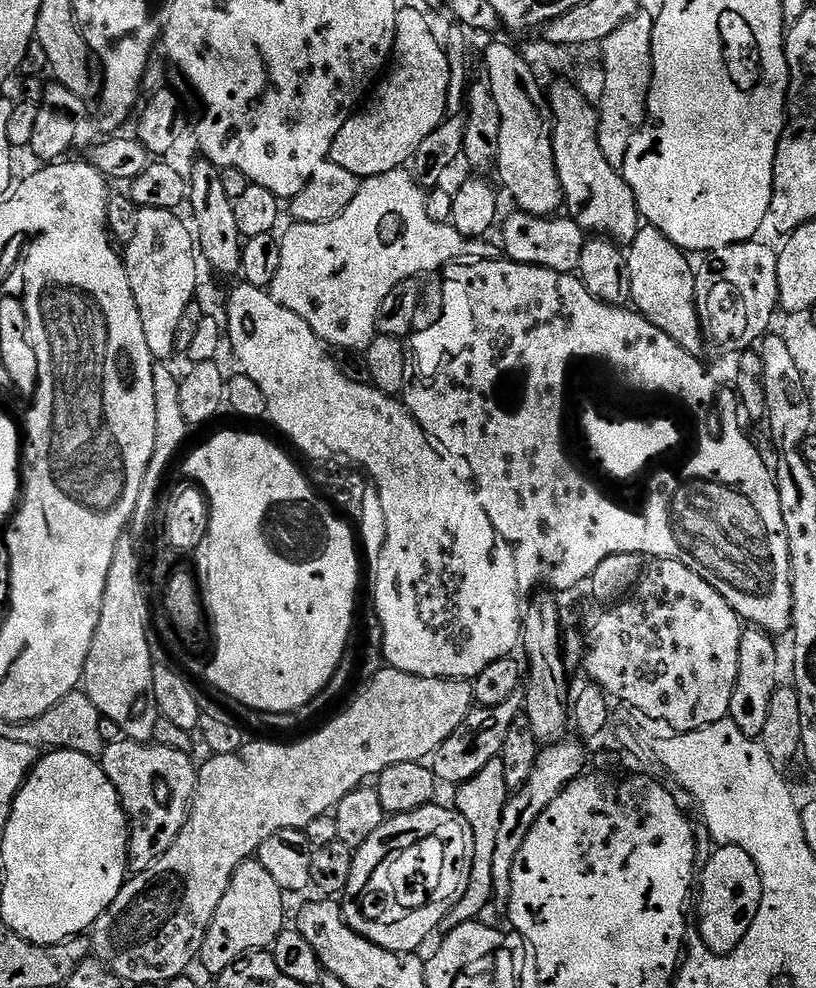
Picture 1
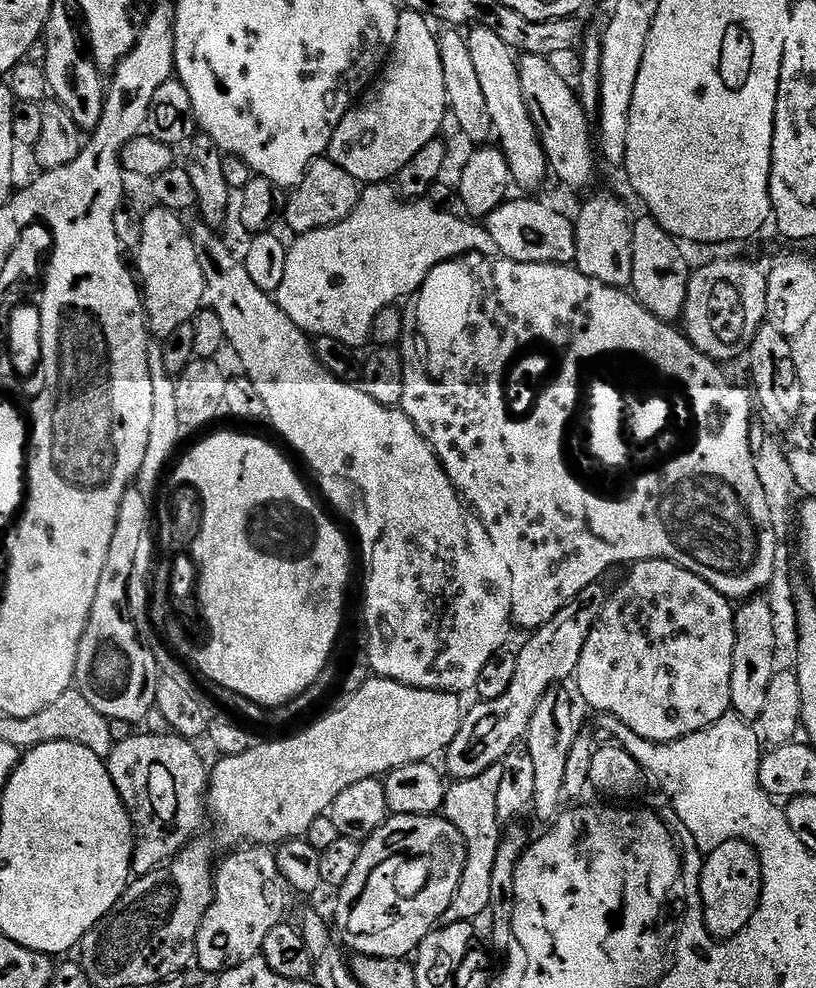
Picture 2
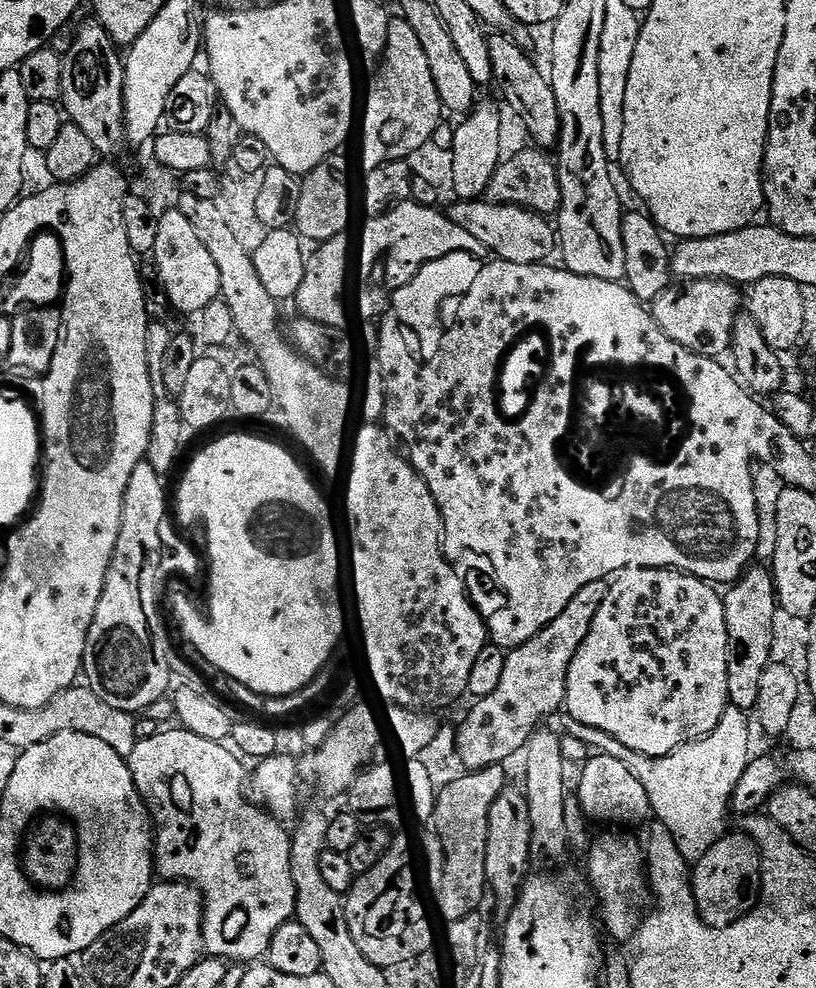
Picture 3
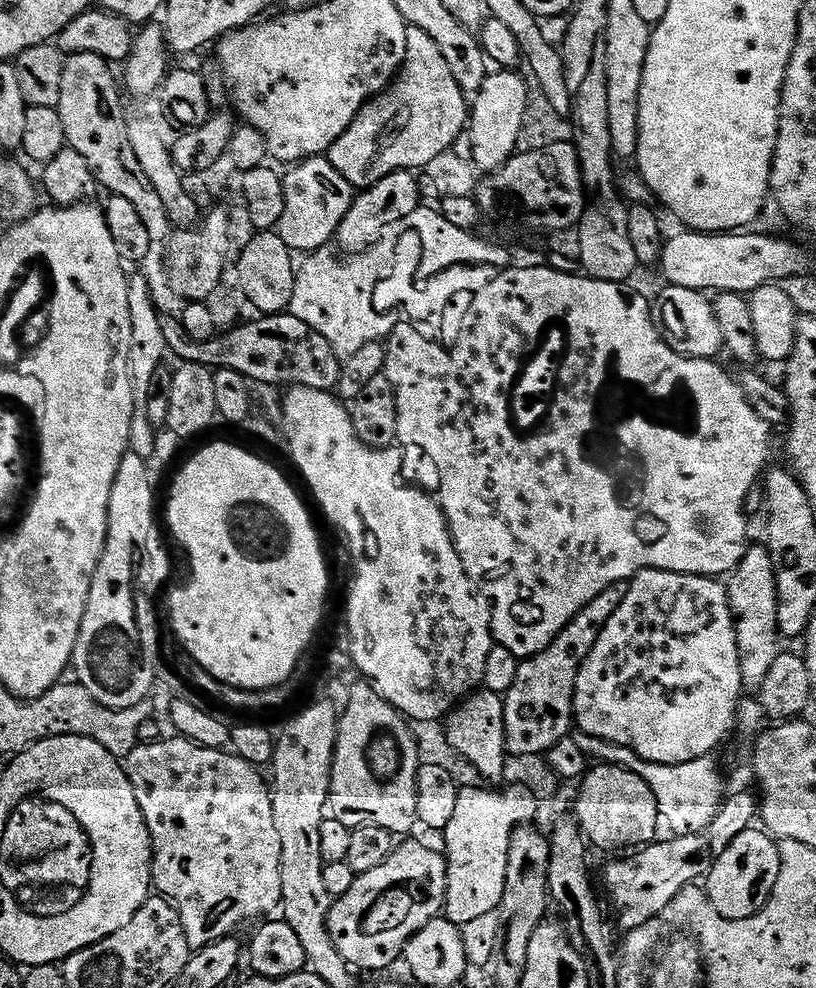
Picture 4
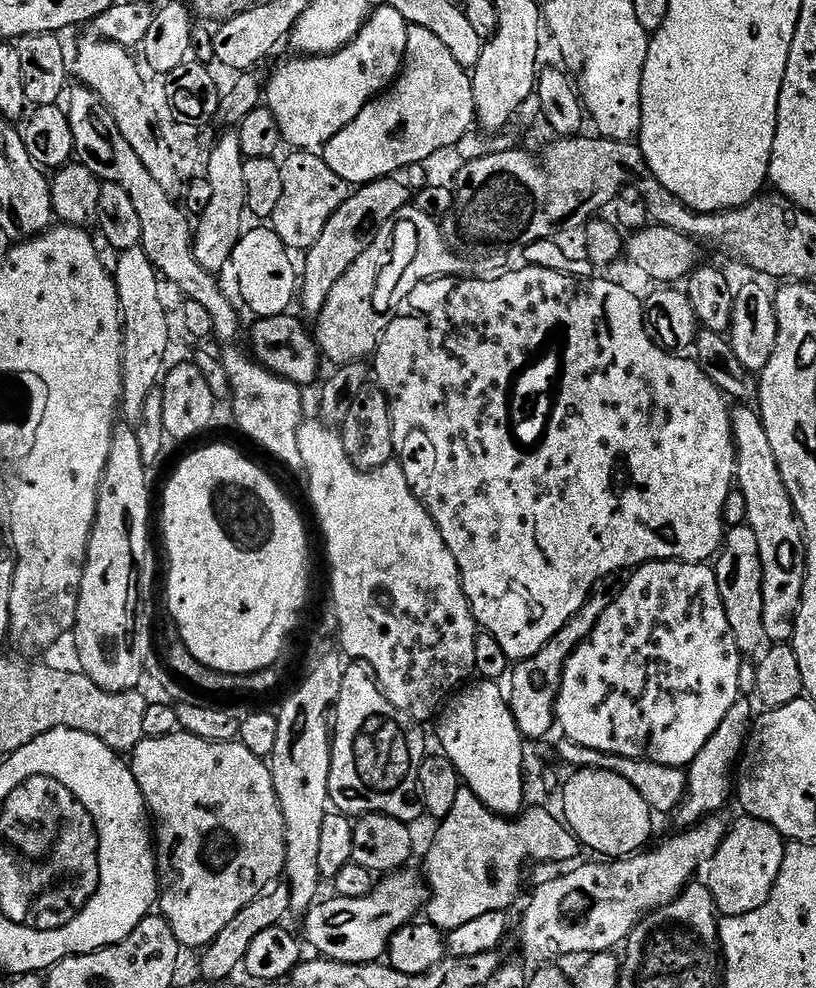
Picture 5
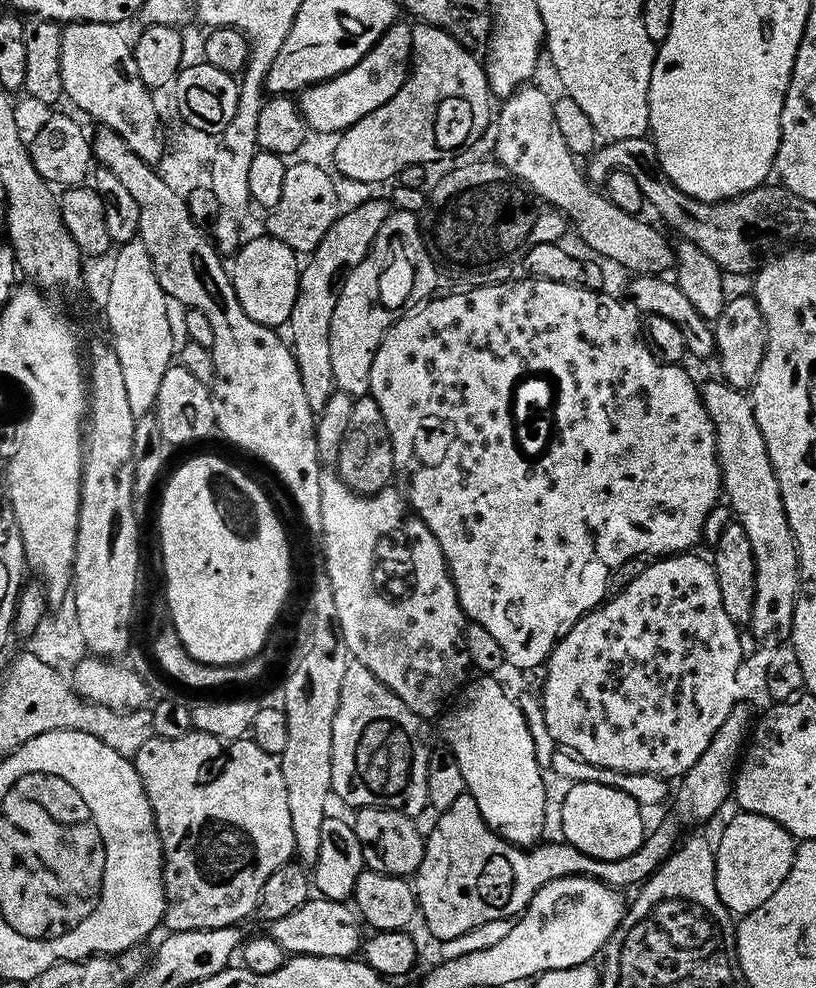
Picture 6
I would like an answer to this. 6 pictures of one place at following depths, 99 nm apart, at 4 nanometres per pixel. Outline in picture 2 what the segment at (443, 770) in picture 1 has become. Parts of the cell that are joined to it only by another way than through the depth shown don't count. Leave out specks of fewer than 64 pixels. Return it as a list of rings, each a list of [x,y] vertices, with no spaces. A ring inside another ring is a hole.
[[[601,583],[591,584],[566,605],[551,622],[537,629],[533,636],[517,651],[514,679],[511,688],[495,700],[479,701],[465,713],[463,726],[445,753],[445,769],[453,779],[477,777],[490,766],[501,763],[528,734],[530,720],[538,702],[548,689],[568,681],[575,675],[578,659],[586,644],[590,630],[597,624],[609,593]]]

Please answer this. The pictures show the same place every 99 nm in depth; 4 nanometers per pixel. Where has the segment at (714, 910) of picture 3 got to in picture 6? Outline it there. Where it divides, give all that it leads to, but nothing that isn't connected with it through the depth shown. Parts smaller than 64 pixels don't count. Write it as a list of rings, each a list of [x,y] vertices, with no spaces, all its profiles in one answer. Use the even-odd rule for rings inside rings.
[[[737,815],[737,820],[724,832],[720,845],[715,845],[716,885],[718,898],[733,917],[748,916],[758,906],[766,906],[790,878],[790,870],[796,861],[797,841],[778,822],[765,816]]]

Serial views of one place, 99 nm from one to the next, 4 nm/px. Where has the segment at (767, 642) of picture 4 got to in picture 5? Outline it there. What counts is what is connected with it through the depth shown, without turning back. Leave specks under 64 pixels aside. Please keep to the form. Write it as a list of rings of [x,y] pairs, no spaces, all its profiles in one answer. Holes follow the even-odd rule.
[[[740,522],[737,528],[729,527],[725,531],[722,551],[714,567],[718,594],[722,598],[722,606],[726,610],[726,618],[730,622],[730,630],[734,634],[734,642],[738,650],[742,654],[756,651],[759,653],[766,644],[762,626],[764,575],[758,554],[758,538],[754,538],[754,530],[749,528],[747,523]]]

